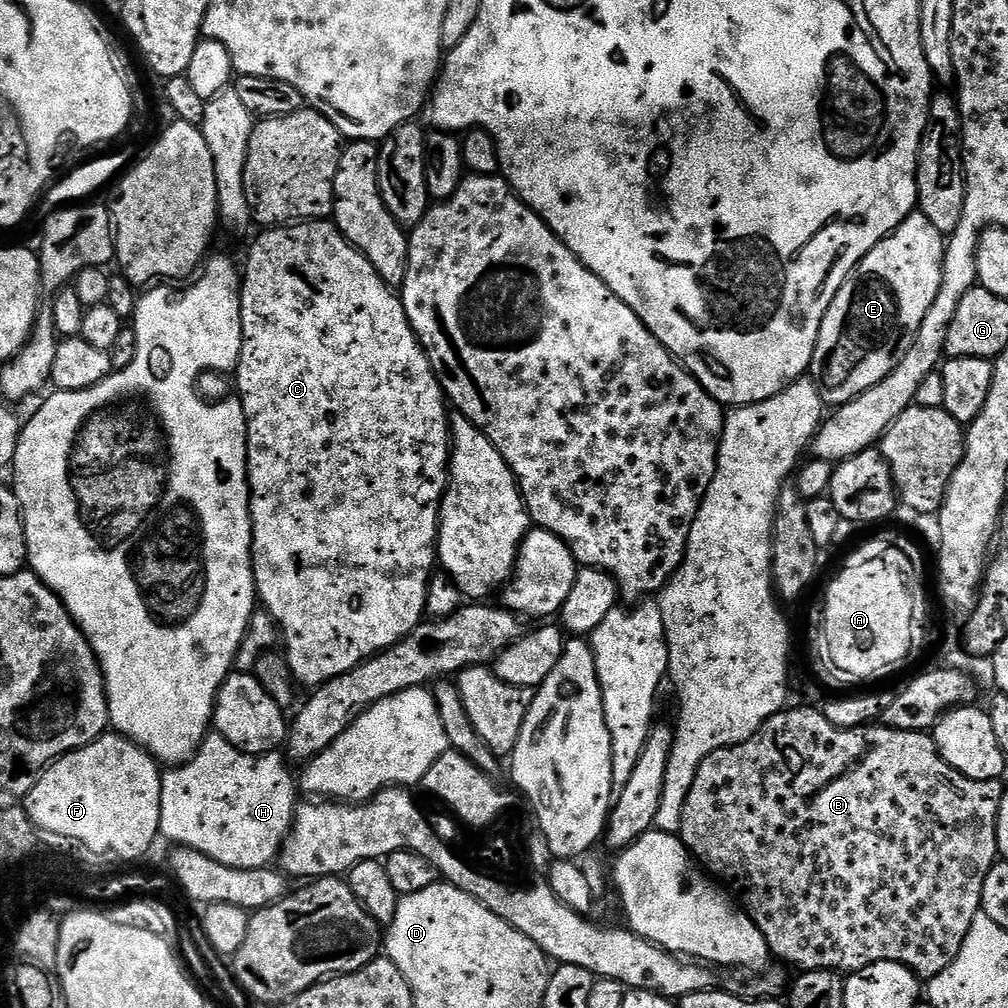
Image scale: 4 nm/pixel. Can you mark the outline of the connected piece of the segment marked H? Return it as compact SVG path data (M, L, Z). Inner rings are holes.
M209 734L200 749L179 766L172 766L161 775L160 836L173 840L173 845L193 848L222 866L235 868L267 868L280 855L280 847L292 829L298 807L298 784L284 769L286 760L279 751L266 756L251 756L226 742L226 738Z

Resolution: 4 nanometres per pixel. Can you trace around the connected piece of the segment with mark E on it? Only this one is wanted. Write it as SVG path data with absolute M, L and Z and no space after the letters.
M914 210L852 271L822 318L812 355L810 372L825 405L839 406L858 398L870 390L870 386L878 386L878 382L890 376L894 366L906 358L906 350L914 346L914 338L918 334L918 326L922 326L922 318L926 318L926 310L930 310L930 306L934 306L934 298L938 298L945 247L945 233L939 232L926 214Z

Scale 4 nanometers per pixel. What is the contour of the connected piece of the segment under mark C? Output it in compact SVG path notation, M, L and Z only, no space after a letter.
M327 219L314 220L311 222L293 222L287 226L272 226L264 232L252 244L248 252L248 265L242 268L242 283L240 286L240 317L242 318L242 350L240 360L236 363L234 377L236 376L236 388L238 398L244 407L246 422L248 423L248 501L252 511L252 573L256 583L256 595L262 608L267 615L284 631L283 651L288 657L288 665L292 671L292 677L297 685L315 690L322 684L329 684L336 676L346 674L354 670L365 660L371 660L379 656L381 652L393 648L400 640L405 640L409 634L425 619L428 607L428 587L432 577L438 568L438 553L436 550L436 537L440 534L440 502L444 498L444 492L450 483L450 457L452 454L452 433L450 431L450 404L444 394L444 388L438 382L430 362L426 358L424 348L416 340L414 330L406 318L403 299L394 294L393 289L370 266L370 262L363 254L349 244L335 223Z

